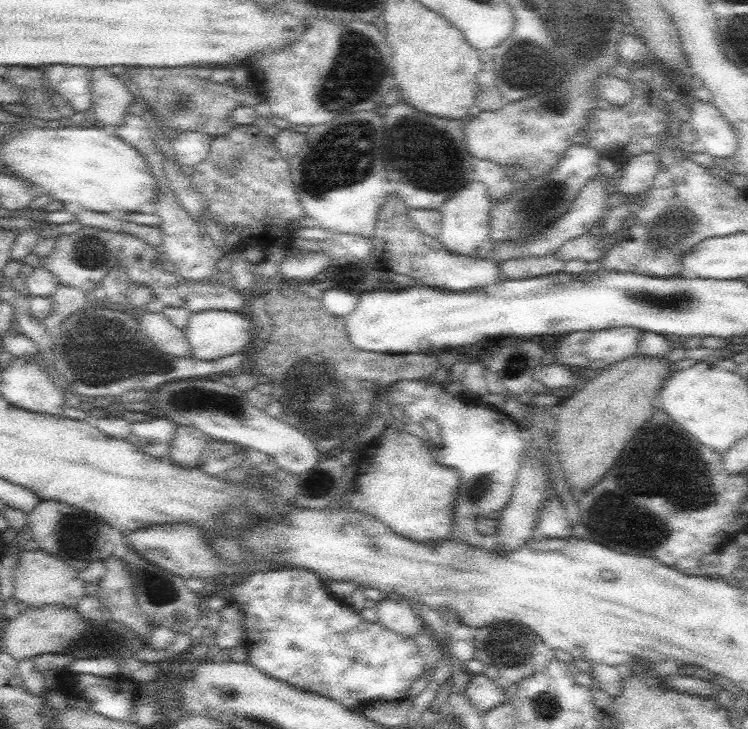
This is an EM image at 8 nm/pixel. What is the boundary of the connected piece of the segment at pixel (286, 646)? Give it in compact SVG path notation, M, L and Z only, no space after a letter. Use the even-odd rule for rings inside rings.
M254 568L250 572L250 576L246 582L233 585L231 588L231 598L228 601L233 601L243 608L243 617L245 618L246 629L246 649L249 655L248 661L252 666L258 670L265 672L272 678L277 678L282 682L287 682L295 686L302 692L311 692L312 694L319 694L326 698L336 700L350 709L365 709L370 702L377 700L403 700L408 698L409 690L419 676L422 676L427 669L425 665L425 658L420 654L417 642L413 638L404 638L401 634L388 630L381 622L371 623L365 620L360 612L354 611L351 605L346 606L346 603L335 599L329 591L329 588L323 580L317 575L304 568L296 569L278 569L271 570L269 568Z

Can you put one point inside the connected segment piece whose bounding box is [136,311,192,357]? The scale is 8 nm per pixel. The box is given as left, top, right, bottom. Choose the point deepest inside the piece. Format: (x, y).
(168, 338)

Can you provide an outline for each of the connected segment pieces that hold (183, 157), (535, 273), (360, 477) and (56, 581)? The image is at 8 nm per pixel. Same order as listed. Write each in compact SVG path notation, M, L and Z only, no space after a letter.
M201 132L179 133L173 142L172 155L176 164L184 170L191 171L208 155L215 137Z
M555 254L544 257L524 256L502 263L502 275L509 280L526 280L548 274L557 274L564 270L565 263Z
M394 427L384 429L374 443L361 446L358 452L359 458L351 471L354 477L351 501L349 504L338 503L336 506L352 507L379 518L394 529L396 534L414 542L442 542L452 536L455 502L461 485L459 470L441 465L430 452L430 447L419 436Z
M42 550L24 551L19 556L14 571L14 594L13 597L22 608L42 608L48 604L61 604L70 608L77 608L78 603L87 595L85 587L88 584L79 573L77 568L70 566L65 560L58 556L52 556Z

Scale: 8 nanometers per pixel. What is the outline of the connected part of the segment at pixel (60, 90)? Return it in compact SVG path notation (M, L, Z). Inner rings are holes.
M53 65L46 69L45 78L57 99L65 100L75 112L90 113L92 73L90 67Z

